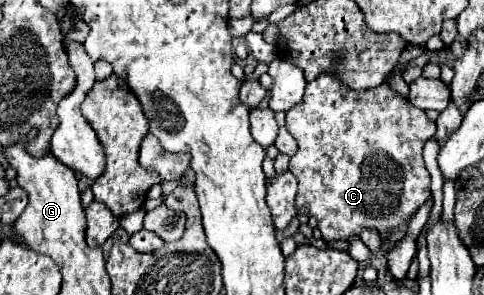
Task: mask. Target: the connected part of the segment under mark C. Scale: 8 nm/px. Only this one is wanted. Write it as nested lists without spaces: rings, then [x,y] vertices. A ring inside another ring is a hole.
[[[322,73],[306,85],[304,101],[286,113],[286,129],[298,143],[298,153],[290,159],[290,173],[298,179],[298,195],[294,207],[300,215],[314,217],[326,241],[360,235],[364,227],[376,231],[394,231],[430,195],[430,173],[424,167],[424,143],[436,133],[436,123],[416,109],[406,97],[398,95],[388,83],[354,91],[334,73]]]

